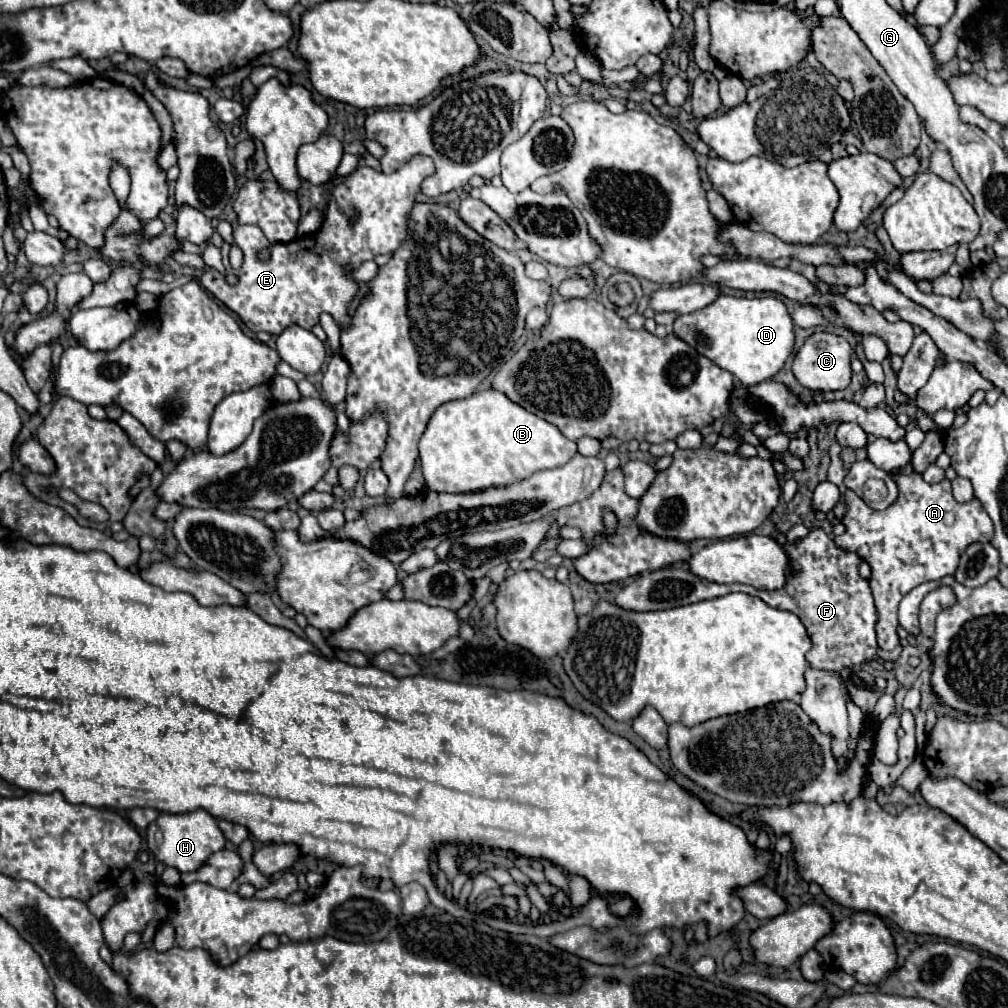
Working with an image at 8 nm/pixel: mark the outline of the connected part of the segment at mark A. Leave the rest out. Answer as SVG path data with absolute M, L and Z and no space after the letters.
M911 471L895 473L895 483L899 497L891 507L883 511L873 511L853 491L847 491L847 513L843 517L847 531L839 537L833 537L839 549L857 553L871 567L869 587L879 613L875 631L877 643L885 651L891 651L899 645L895 629L899 625L897 607L903 595L925 581L937 581L945 575L953 575L959 565L961 553L971 543L989 543L993 537L993 523L979 499L973 497L969 503L957 503L951 495L949 479L929 485L917 471Z

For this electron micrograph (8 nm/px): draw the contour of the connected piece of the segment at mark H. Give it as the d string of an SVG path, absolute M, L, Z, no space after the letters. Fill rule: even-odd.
M197 809L193 813L185 813L185 815L171 815L171 813L159 813L159 817L153 821L153 825L147 831L147 843L149 849L155 853L155 857L165 863L171 865L175 869L183 871L195 871L211 853L221 851L225 847L225 837L217 827L217 821L205 811L205 809ZM153 831L161 831L163 841L157 845Z

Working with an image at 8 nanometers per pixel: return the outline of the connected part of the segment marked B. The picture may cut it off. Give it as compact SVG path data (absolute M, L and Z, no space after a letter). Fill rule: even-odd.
M497 389L477 391L471 397L439 405L431 415L427 429L419 441L419 459L425 483L431 491L445 493L465 493L487 489L491 485L507 485L511 481L529 477L537 469L553 469L555 463L567 463L575 453L575 441L569 441L561 435L561 431L555 425L529 413Z

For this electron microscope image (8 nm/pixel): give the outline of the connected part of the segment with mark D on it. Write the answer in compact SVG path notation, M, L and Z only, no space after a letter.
M719 295L711 305L699 309L695 313L679 315L673 323L673 333L679 339L685 339L685 343L689 343L693 349L697 349L701 355L705 355L707 359L711 359L719 367L731 371L745 387L751 387L751 385L757 385L761 381L771 379L785 365L787 357L793 353L793 343L795 343L791 315L787 313L785 303L779 301L777 297L745 299L745 297Z

